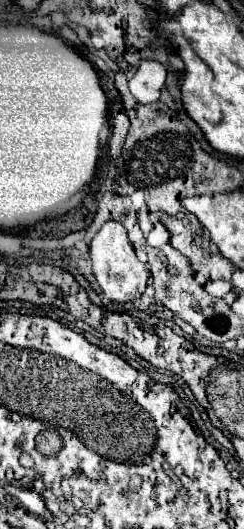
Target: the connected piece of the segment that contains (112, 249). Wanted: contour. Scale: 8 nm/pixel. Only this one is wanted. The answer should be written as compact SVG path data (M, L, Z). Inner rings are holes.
M108 221L102 225L102 229L96 233L96 237L90 243L90 259L92 259L94 277L96 277L102 293L104 293L104 297L108 297L110 301L126 303L126 301L138 299L144 293L148 271L138 261L134 247L130 245L128 233L126 233L122 223Z

